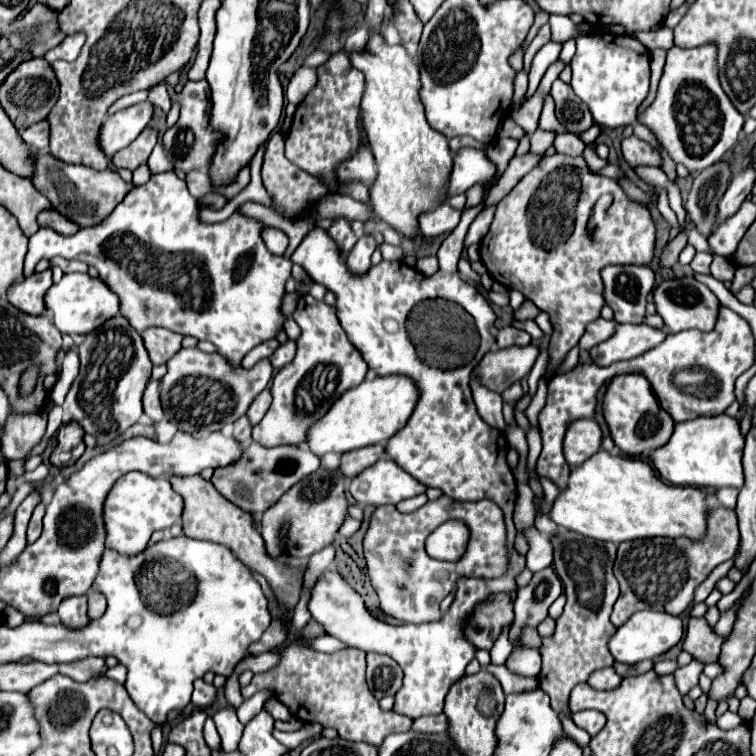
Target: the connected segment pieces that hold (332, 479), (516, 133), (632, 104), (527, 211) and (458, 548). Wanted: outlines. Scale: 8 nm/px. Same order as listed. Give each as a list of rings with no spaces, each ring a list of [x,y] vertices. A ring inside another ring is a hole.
[[[318,469],[312,475],[298,481],[292,489],[288,489],[288,493],[284,493],[284,497],[280,497],[280,501],[276,505],[272,505],[270,509],[266,509],[262,513],[260,533],[266,543],[266,553],[270,557],[280,557],[278,531],[280,531],[280,525],[284,521],[288,521],[290,523],[288,553],[292,553],[294,561],[304,561],[310,555],[314,555],[316,551],[332,545],[332,539],[338,533],[338,529],[342,527],[346,515],[348,515],[348,501],[346,501],[344,475],[338,469],[332,469],[332,471]]]
[[[506,119],[502,123],[502,127],[498,129],[498,137],[512,137],[512,139],[520,141],[524,137],[524,131],[516,123],[512,123],[512,119]]]
[[[589,33],[576,38],[576,55],[570,61],[572,89],[590,107],[600,127],[624,127],[636,121],[636,111],[650,87],[650,51],[634,36]]]
[[[554,153],[544,155],[540,163],[528,175],[524,175],[518,185],[498,203],[492,227],[480,243],[480,255],[492,279],[508,289],[518,289],[540,311],[550,315],[554,333],[548,349],[548,369],[544,375],[544,379],[550,379],[556,367],[566,359],[568,351],[576,345],[576,341],[580,341],[586,327],[600,317],[600,309],[604,307],[600,269],[606,265],[648,265],[654,259],[654,245],[656,225],[646,205],[630,199],[616,179],[594,173],[584,155],[570,157]],[[602,193],[612,193],[614,203],[608,207],[604,219],[596,227],[590,227],[588,221]]]
[[[460,521],[440,525],[426,539],[426,553],[440,561],[456,561],[464,553],[468,543],[468,529]]]

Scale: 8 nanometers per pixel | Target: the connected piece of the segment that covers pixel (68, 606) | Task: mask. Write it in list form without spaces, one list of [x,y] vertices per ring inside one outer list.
[[[78,595],[78,597],[66,597],[60,607],[58,607],[58,615],[62,619],[64,625],[68,627],[80,627],[80,625],[86,625],[88,623],[88,615],[86,615],[86,609],[88,609],[88,597],[86,595]]]

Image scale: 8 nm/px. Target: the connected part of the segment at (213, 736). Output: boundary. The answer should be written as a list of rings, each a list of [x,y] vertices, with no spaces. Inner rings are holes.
[[[208,717],[204,724],[203,734],[211,750],[219,750],[221,748],[221,739],[211,717]]]

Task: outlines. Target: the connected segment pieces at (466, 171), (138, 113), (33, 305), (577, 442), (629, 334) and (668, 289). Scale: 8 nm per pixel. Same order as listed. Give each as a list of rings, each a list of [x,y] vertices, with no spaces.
[[[462,149],[454,155],[454,169],[450,177],[450,197],[464,193],[474,183],[486,185],[492,179],[494,165],[484,157],[484,151]]]
[[[150,101],[126,107],[116,115],[106,117],[100,131],[100,145],[108,157],[128,147],[152,121],[154,105]]]
[[[46,269],[42,273],[34,273],[32,277],[24,279],[22,283],[10,287],[8,301],[16,309],[20,309],[28,315],[44,315],[48,311],[44,297],[50,287],[52,287],[52,271]]]
[[[594,419],[574,421],[564,437],[564,455],[568,465],[574,469],[602,449],[602,433]]]
[[[646,323],[640,325],[618,325],[616,333],[602,345],[590,351],[594,363],[612,365],[616,361],[628,361],[654,349],[668,337],[666,329],[656,329]]]
[[[678,277],[678,279],[668,279],[660,283],[654,291],[654,303],[670,333],[686,331],[686,329],[712,331],[720,309],[720,301],[716,299],[716,295],[694,277]]]

